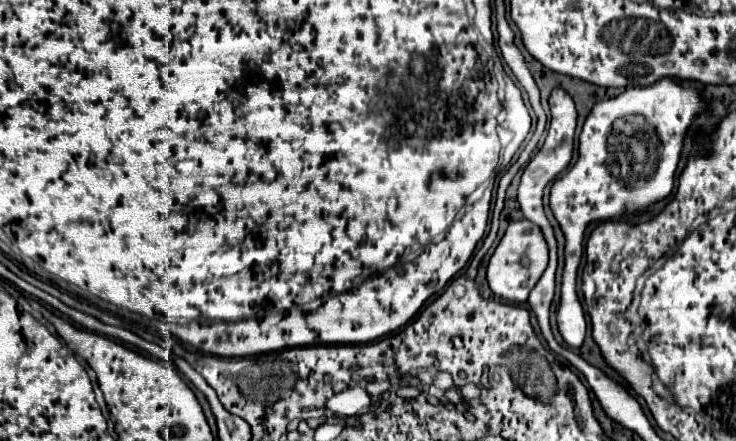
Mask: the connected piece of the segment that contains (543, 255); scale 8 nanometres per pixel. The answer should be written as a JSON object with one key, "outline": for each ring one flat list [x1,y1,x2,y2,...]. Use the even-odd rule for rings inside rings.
{"outline":[[528,220,510,222,504,238,500,240,498,248,494,250,490,262,488,262,488,286,490,290,512,304,524,304,528,300,528,294,544,274,544,268,548,266,548,246,540,232,540,228]]}

